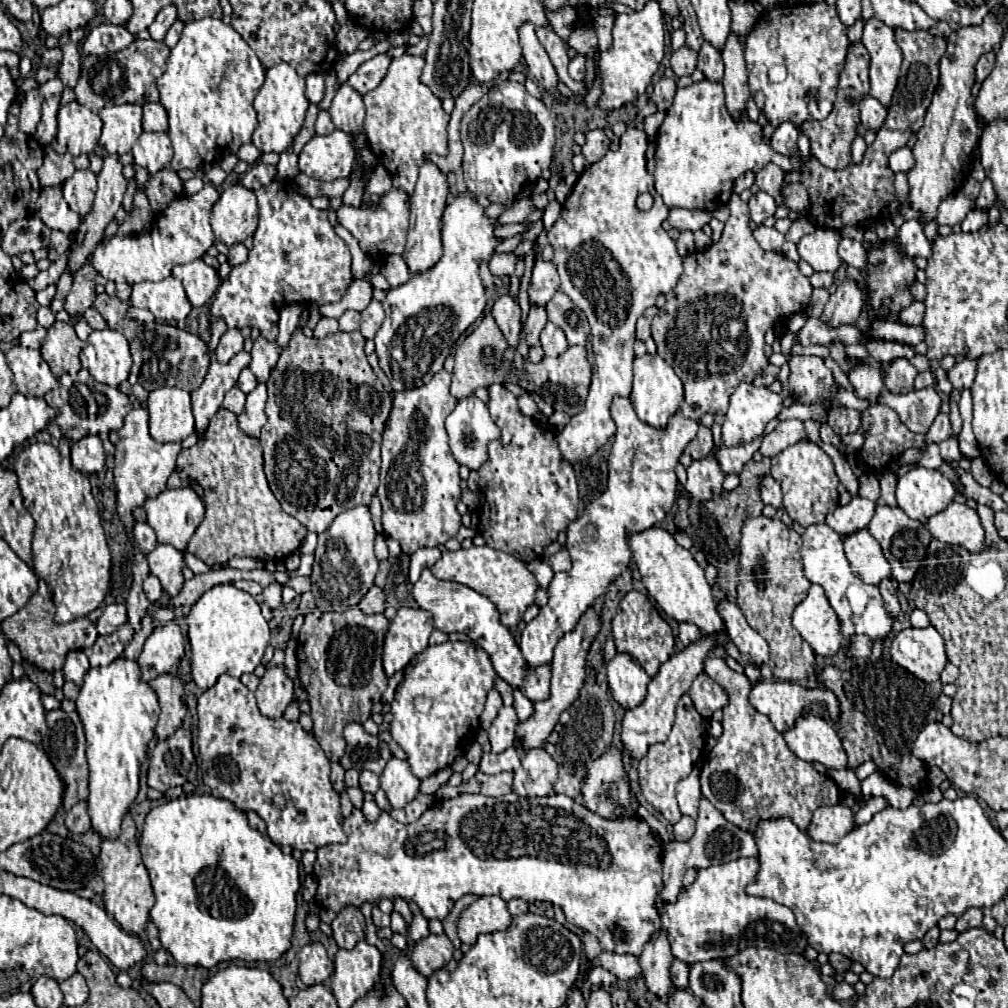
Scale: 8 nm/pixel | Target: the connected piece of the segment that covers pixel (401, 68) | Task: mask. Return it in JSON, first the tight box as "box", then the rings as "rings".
{"box":[363,54,449,194],"rings":[[[403,54],[393,58],[387,76],[381,84],[363,96],[367,118],[365,118],[365,136],[371,144],[371,152],[379,162],[391,172],[393,184],[407,194],[413,192],[417,182],[417,168],[425,154],[447,154],[447,124],[449,114],[443,110],[441,100],[433,96],[431,88],[425,86],[421,78],[421,70],[425,66],[423,56]]]}

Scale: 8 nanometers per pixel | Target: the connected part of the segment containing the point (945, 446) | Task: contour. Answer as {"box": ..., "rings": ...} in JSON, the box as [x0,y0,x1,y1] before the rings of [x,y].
{"box":[939,434,961,460],"rings":[[[955,434],[951,438],[947,438],[947,440],[943,440],[939,444],[939,450],[941,450],[943,460],[961,460],[961,452],[959,452],[959,444],[957,444]]]}

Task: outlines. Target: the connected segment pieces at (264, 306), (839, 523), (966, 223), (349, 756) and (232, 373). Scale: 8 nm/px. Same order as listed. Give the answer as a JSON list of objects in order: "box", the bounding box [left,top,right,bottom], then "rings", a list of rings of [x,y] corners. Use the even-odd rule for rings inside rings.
[{"box":[211,180,353,340],"rings":[[[273,180],[269,186],[255,190],[255,196],[259,202],[259,226],[253,234],[253,248],[249,250],[247,262],[231,268],[229,278],[217,290],[215,300],[211,302],[211,316],[223,318],[229,328],[257,326],[267,340],[275,340],[281,306],[293,302],[329,304],[341,300],[347,286],[353,282],[351,254],[349,246],[335,234],[333,226],[329,224],[325,210],[313,208],[309,198],[297,192],[295,182]]]},{"box":[825,496,877,536],"rings":[[[855,496],[849,504],[837,506],[825,518],[825,524],[831,526],[837,534],[845,536],[845,534],[851,534],[859,528],[865,528],[869,524],[869,520],[873,518],[875,508],[877,508],[877,502],[863,498],[863,496]]]},{"box":[961,208,987,232],"rings":[[[973,208],[967,214],[967,218],[961,222],[961,228],[965,232],[977,232],[985,222],[987,222],[987,212],[985,210],[979,210],[979,208]]]},{"box":[339,722,393,774],"rings":[[[349,722],[345,726],[345,742],[347,752],[339,760],[345,770],[371,770],[375,774],[381,774],[389,758],[393,756],[389,746],[379,740],[379,736],[371,736],[365,732],[363,724]]]},{"box":[191,350,251,434],"rings":[[[241,350],[237,356],[233,356],[227,364],[211,360],[209,372],[203,380],[203,384],[191,392],[193,402],[193,416],[195,416],[195,428],[203,434],[209,418],[215,416],[215,412],[221,408],[223,396],[227,390],[231,390],[237,384],[239,372],[249,364],[251,354]]]}]

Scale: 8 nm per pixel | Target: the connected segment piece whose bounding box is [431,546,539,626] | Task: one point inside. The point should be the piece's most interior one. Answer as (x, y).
(504, 579)

